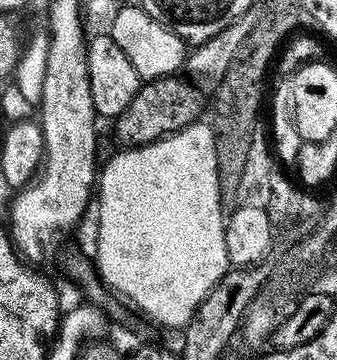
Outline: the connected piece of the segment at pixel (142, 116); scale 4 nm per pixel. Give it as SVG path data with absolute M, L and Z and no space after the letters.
M179 75L163 76L157 80L150 80L141 83L138 94L134 94L130 106L126 106L126 110L122 110L122 114L118 114L114 118L116 124L116 140L125 149L140 148L144 144L153 144L155 140L160 140L163 136L173 136L175 132L180 132L186 126L197 123L200 111L204 108L204 96L193 83L191 79L183 78L180 80Z

